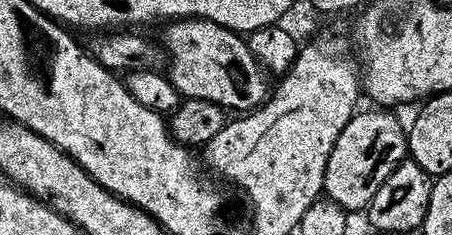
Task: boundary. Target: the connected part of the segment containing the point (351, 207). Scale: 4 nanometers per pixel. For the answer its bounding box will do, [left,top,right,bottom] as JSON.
[322,108,408,211]

